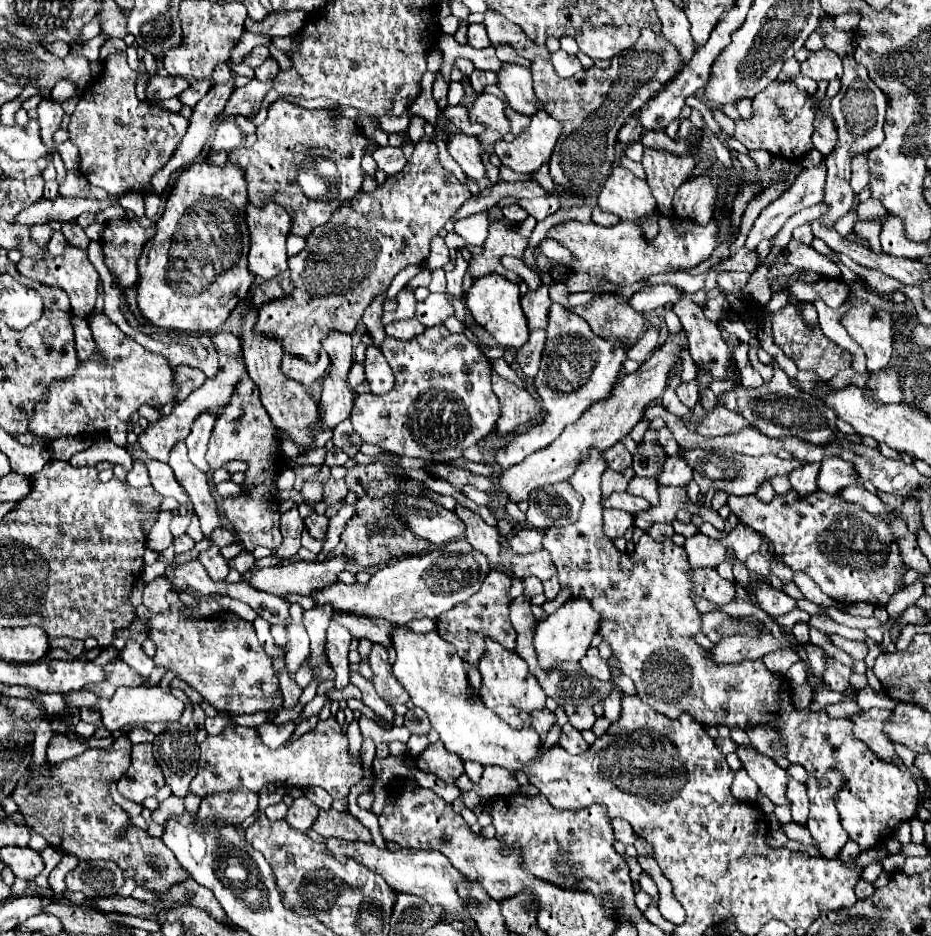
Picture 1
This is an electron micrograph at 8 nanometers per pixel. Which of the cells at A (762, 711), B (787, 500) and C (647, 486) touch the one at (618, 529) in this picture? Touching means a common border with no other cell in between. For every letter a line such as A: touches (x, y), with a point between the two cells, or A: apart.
A: touches (602, 527)
B: apart
C: apart

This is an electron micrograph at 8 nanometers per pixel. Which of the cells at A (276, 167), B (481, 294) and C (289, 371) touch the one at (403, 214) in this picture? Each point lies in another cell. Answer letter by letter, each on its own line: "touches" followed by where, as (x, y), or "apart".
A: touches (332, 214)
B: apart
C: touches (302, 359)

